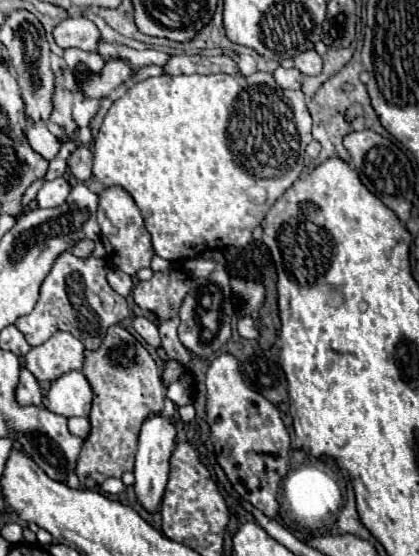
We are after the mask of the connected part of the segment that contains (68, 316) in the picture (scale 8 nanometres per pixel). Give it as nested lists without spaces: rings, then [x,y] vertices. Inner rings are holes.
[[[62,252],[40,286],[40,298],[38,298],[34,310],[28,316],[18,318],[18,322],[16,322],[16,326],[24,334],[26,342],[30,346],[40,346],[54,332],[66,330],[66,332],[74,334],[88,350],[98,350],[98,346],[102,344],[102,338],[106,336],[106,330],[112,324],[120,324],[124,318],[130,316],[126,298],[116,294],[114,290],[110,290],[110,286],[106,282],[106,270],[108,270],[108,266],[104,260],[98,260],[94,256],[78,258],[70,252]],[[102,292],[106,292],[114,298],[112,310],[102,308],[102,302],[100,302]]]

